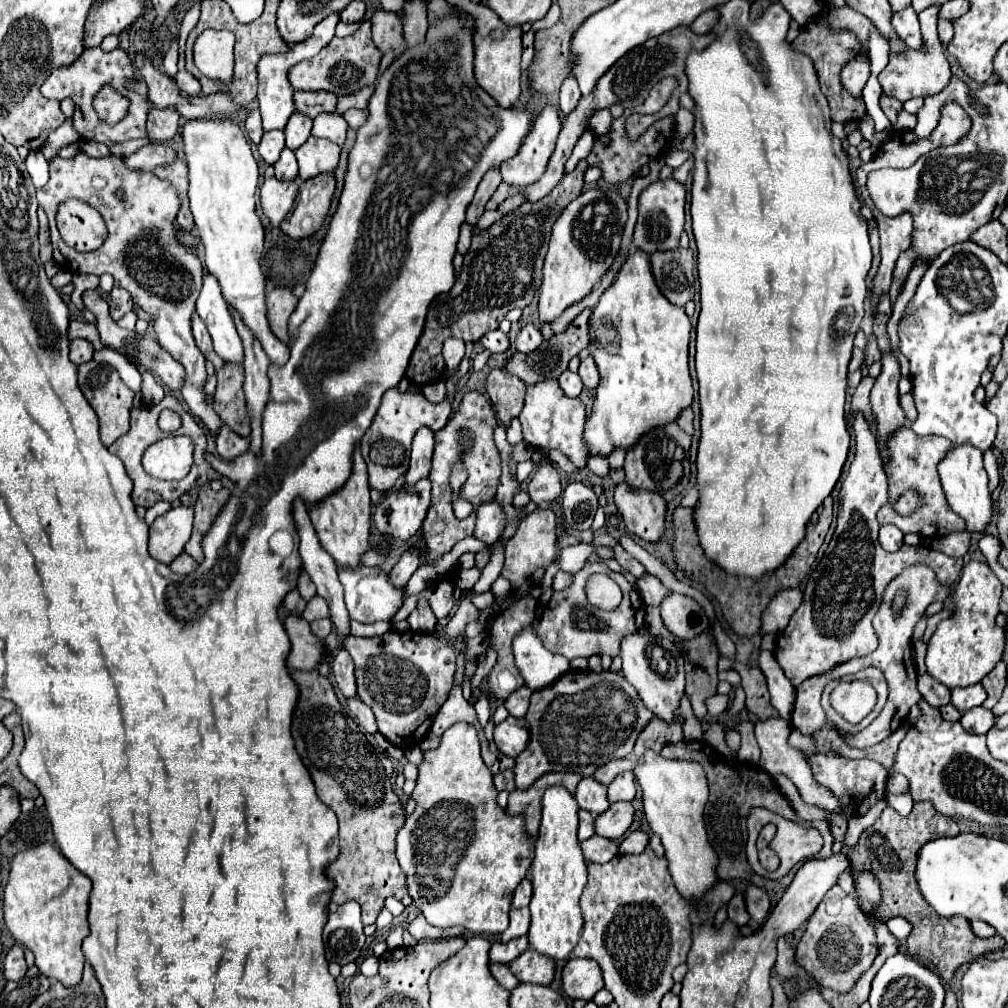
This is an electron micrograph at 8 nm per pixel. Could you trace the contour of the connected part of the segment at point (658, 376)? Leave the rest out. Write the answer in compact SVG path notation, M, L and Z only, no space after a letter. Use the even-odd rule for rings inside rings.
M630 253L628 261L622 265L614 285L602 295L590 317L590 355L594 357L600 383L596 389L592 413L584 425L584 443L588 455L608 457L614 449L628 451L630 445L648 433L648 429L656 429L658 425L666 425L678 419L682 409L690 407L694 401L692 379L688 373L688 343L690 343L692 323L682 307L672 305L656 287L656 281L650 273L648 255L646 253Z

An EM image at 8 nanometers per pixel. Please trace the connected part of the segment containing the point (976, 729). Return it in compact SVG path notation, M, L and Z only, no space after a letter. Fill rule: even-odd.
M978 707L978 709L966 711L966 713L962 715L960 723L962 723L962 727L964 727L968 733L988 733L988 731L994 727L996 719L994 719L992 711L984 709L984 707Z

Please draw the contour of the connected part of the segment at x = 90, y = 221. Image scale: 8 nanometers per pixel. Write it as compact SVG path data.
M68 199L60 205L56 225L62 239L76 251L98 249L108 235L100 213L78 199Z

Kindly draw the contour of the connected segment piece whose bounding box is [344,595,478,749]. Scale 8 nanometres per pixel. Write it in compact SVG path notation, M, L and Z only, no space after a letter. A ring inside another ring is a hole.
M466 595L460 601L458 611L446 625L446 635L440 639L434 633L412 633L412 631L388 631L382 637L348 637L344 647L352 655L356 665L358 697L374 711L378 729L396 747L418 745L420 739L430 731L434 717L442 703L448 699L454 669L456 651L454 637L464 633L464 627L478 619L478 609Z

